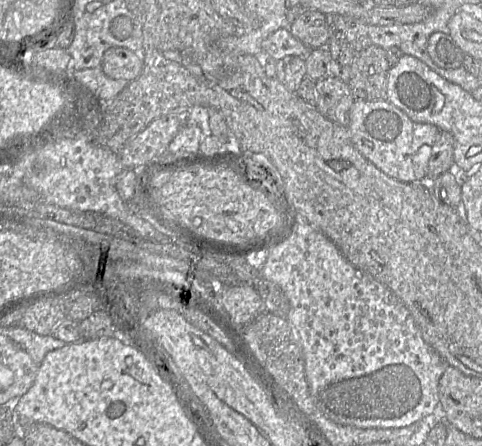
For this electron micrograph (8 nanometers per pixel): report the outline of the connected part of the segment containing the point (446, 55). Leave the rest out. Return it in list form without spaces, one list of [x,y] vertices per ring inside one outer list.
[[[433,33],[428,39],[427,51],[440,68],[457,69],[463,65],[465,54],[448,33]]]

